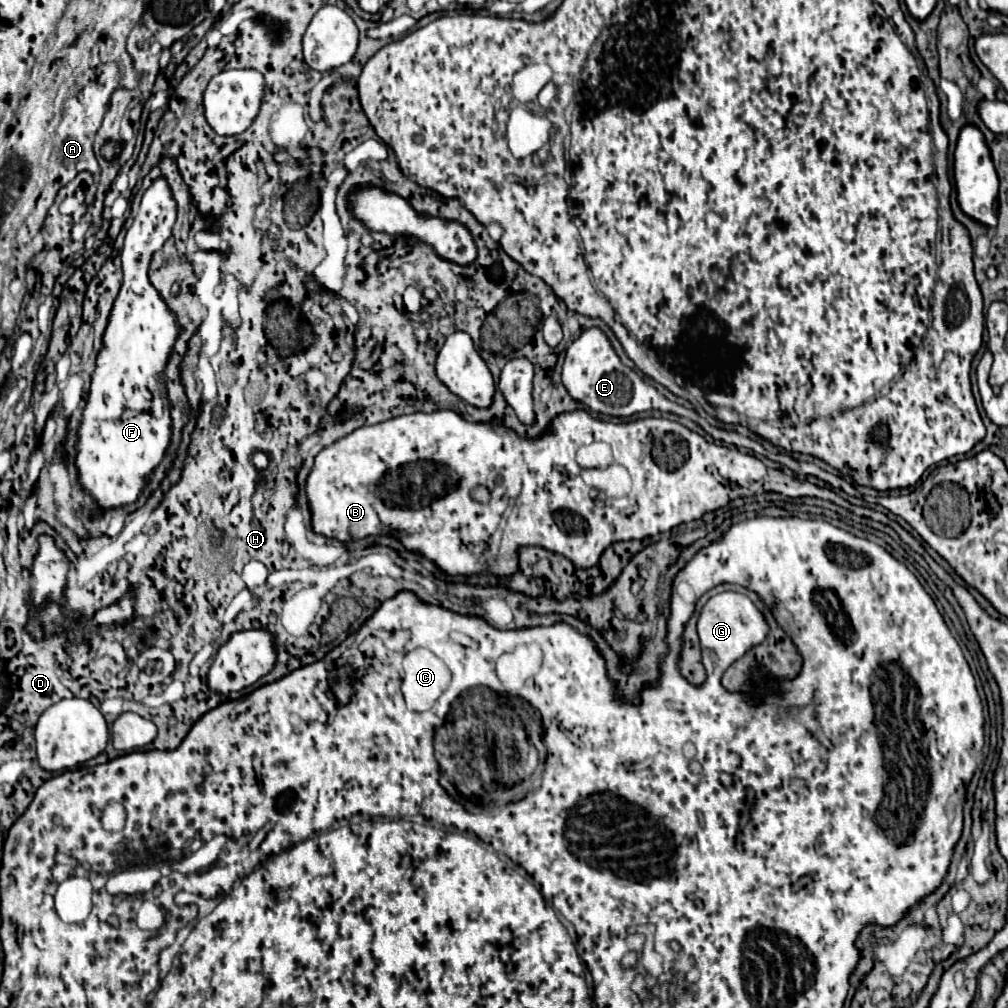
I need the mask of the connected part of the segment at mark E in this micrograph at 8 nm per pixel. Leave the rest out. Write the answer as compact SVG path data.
M591 327L587 331L581 333L581 337L577 337L571 347L567 349L567 357L565 357L565 363L563 363L563 385L565 389L569 391L569 395L587 405L591 411L595 413L603 413L603 415L611 415L611 417L629 417L633 413L639 413L639 411L651 411L651 409L657 409L657 411L667 411L667 413L675 413L675 415L681 415L681 417L687 417L691 421L695 421L699 427L703 427L709 435L713 435L713 439L717 441L723 441L723 443L731 443L731 445L737 445L737 447L745 447L745 449L753 449L757 455L765 455L767 459L771 461L777 461L785 467L789 467L793 473L797 475L815 475L827 483L833 489L841 489L846 494L853 497L861 497L854 484L846 481L843 477L833 475L830 472L819 469L817 465L813 463L801 463L801 461L795 461L791 455L786 452L770 452L758 441L751 441L749 437L743 437L735 431L725 431L725 429L719 429L719 427L713 427L709 425L705 419L701 419L693 409L685 409L677 403L671 403L669 399L665 399L653 385L645 383L631 367L623 365L621 359L617 357L617 353L613 351L611 343L607 341L607 337L603 335L601 329L597 327Z

